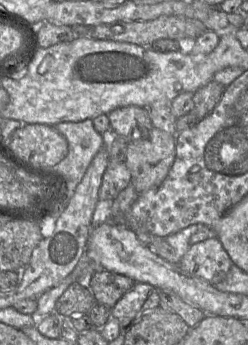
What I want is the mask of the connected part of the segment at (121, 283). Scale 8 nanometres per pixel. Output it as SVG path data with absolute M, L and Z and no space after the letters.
M96 269L90 278L90 289L96 302L110 309L134 284L132 278L106 269Z

